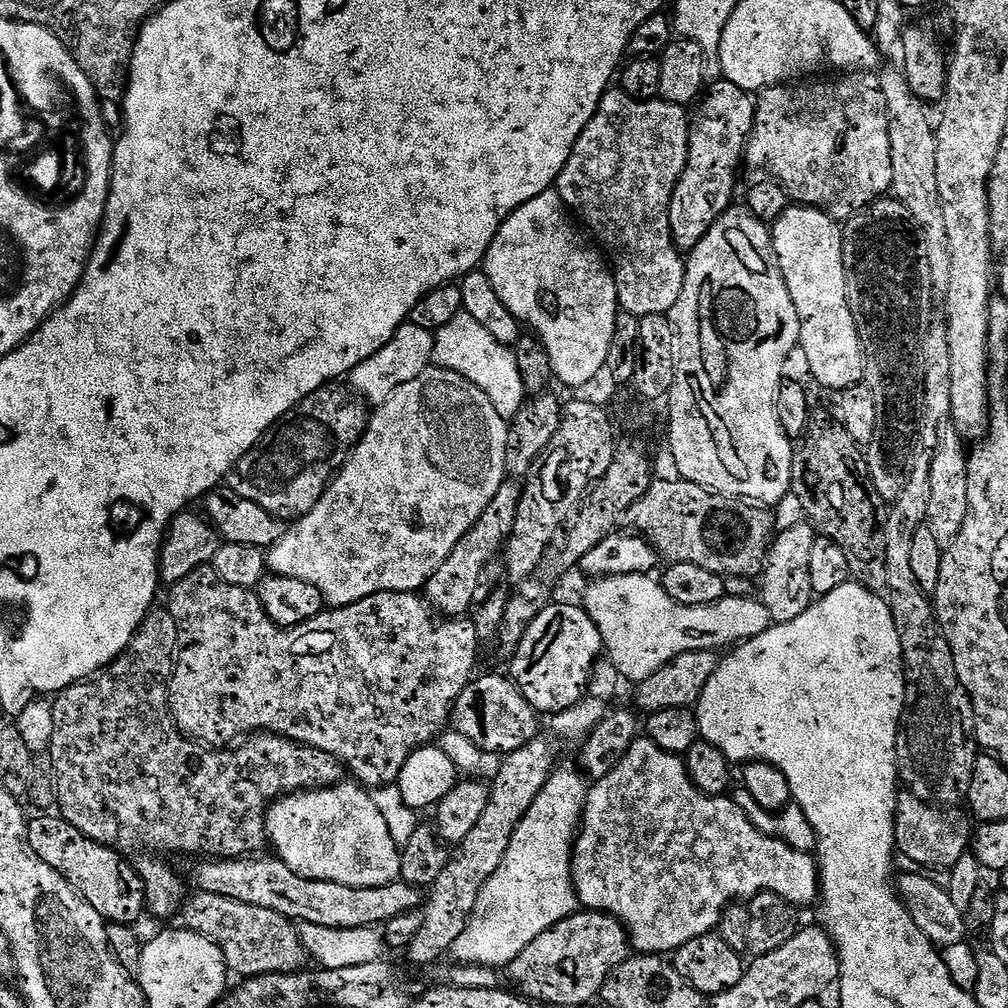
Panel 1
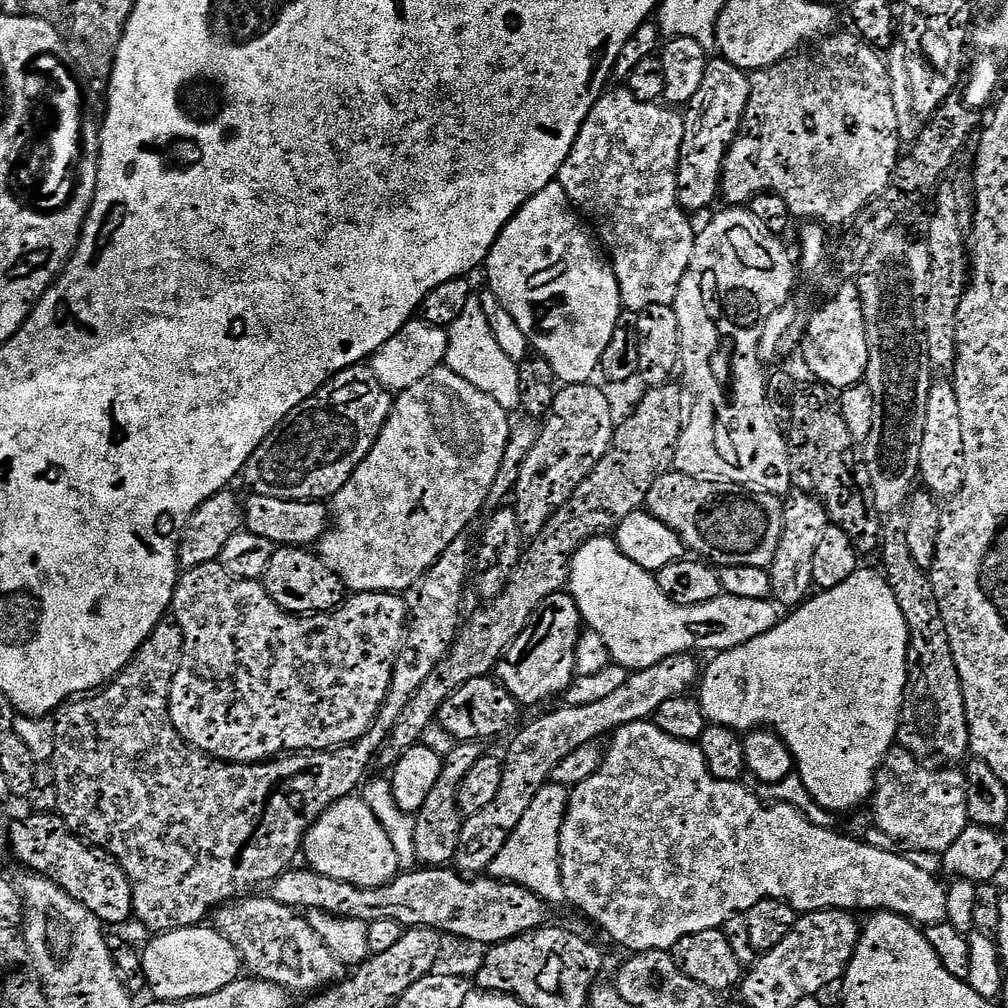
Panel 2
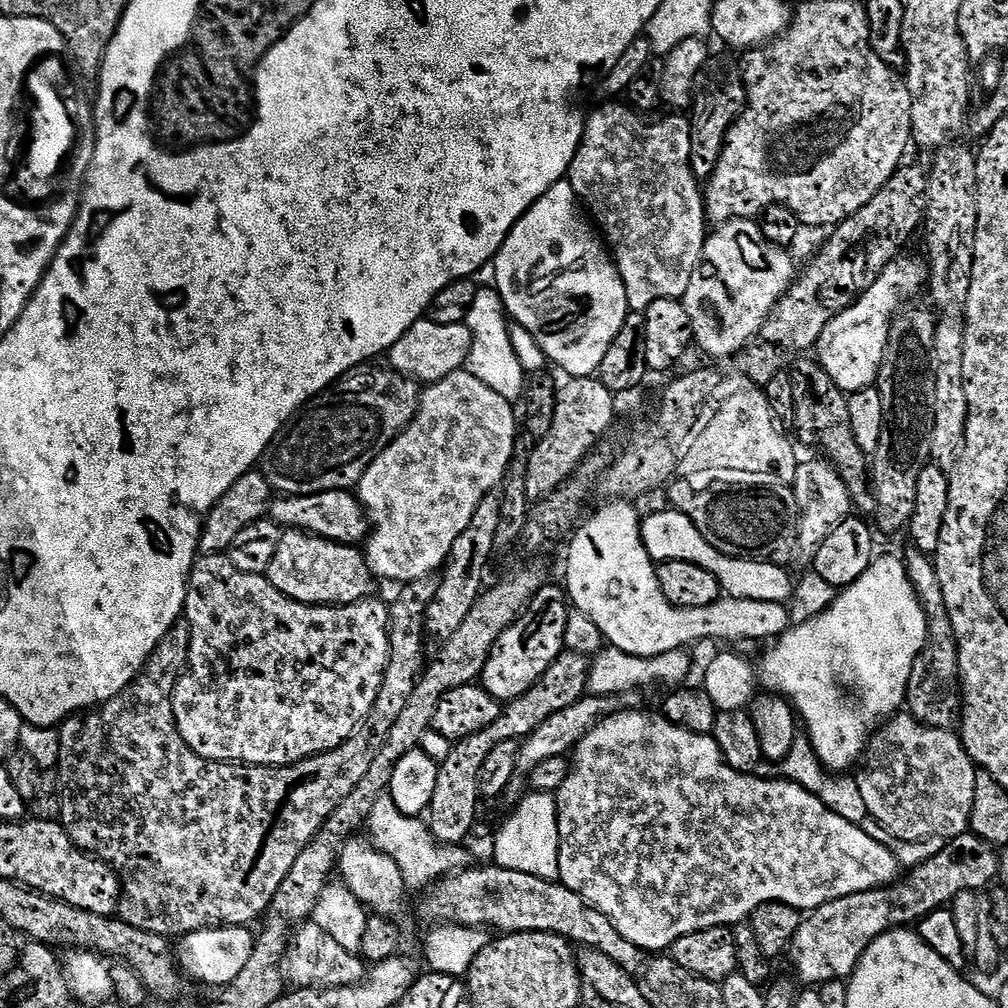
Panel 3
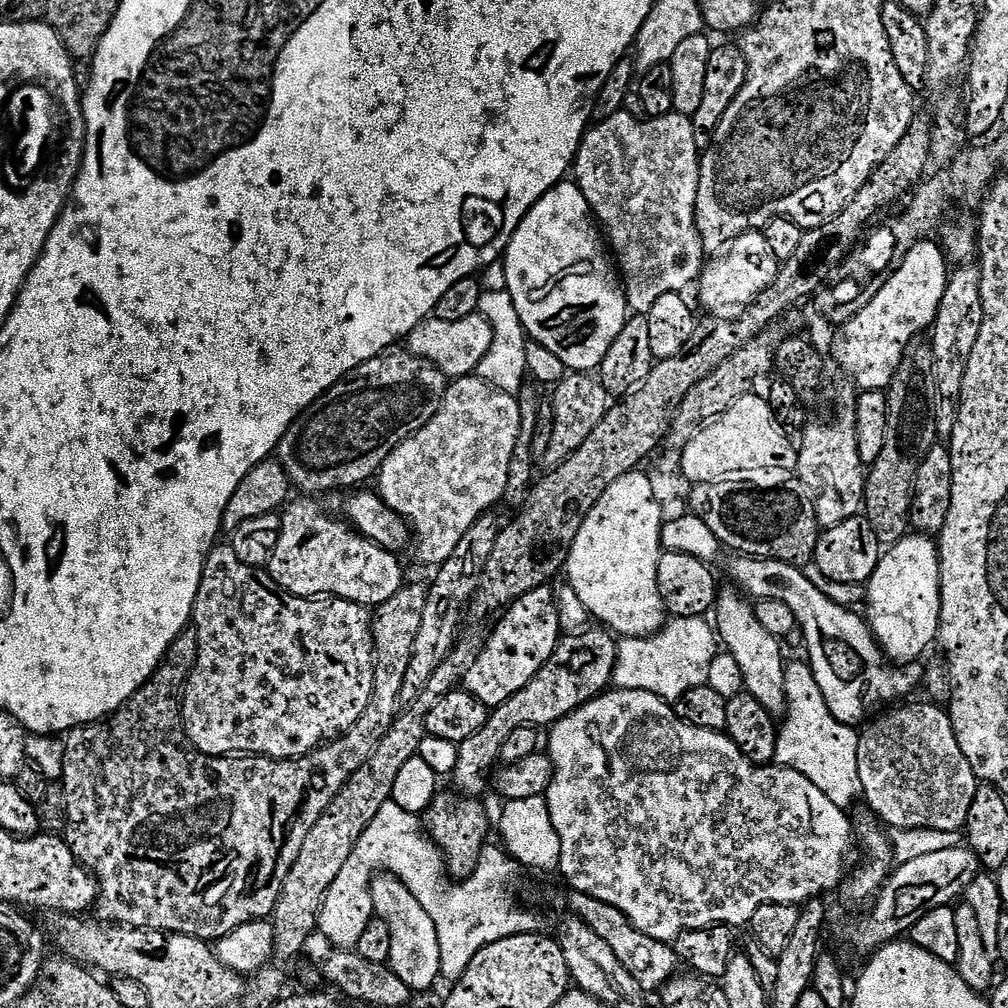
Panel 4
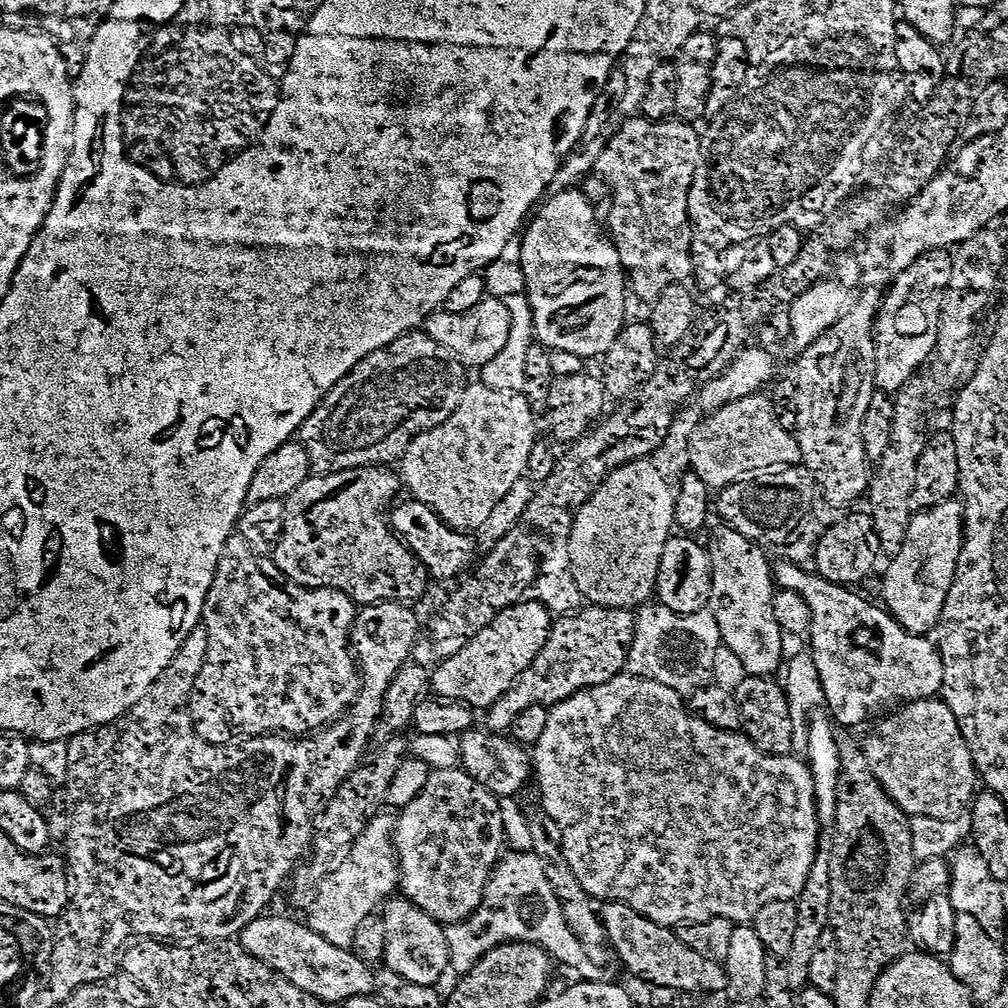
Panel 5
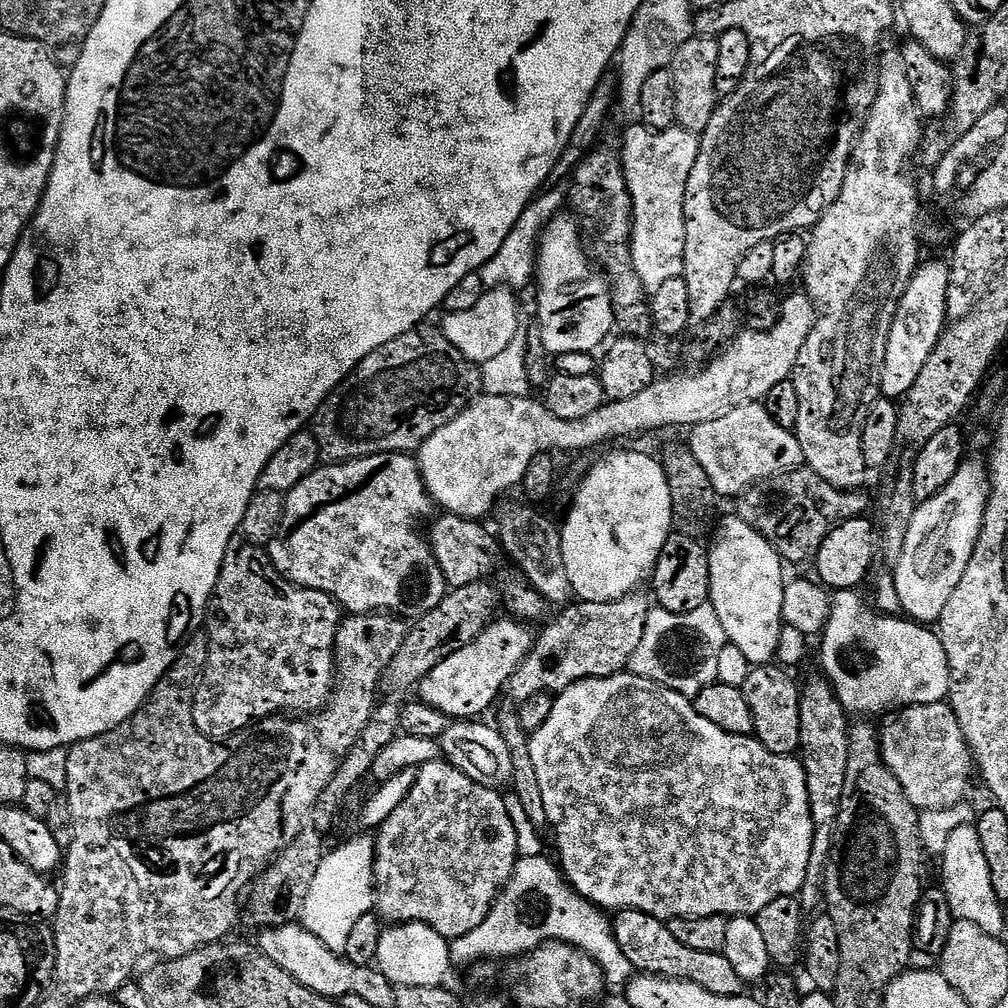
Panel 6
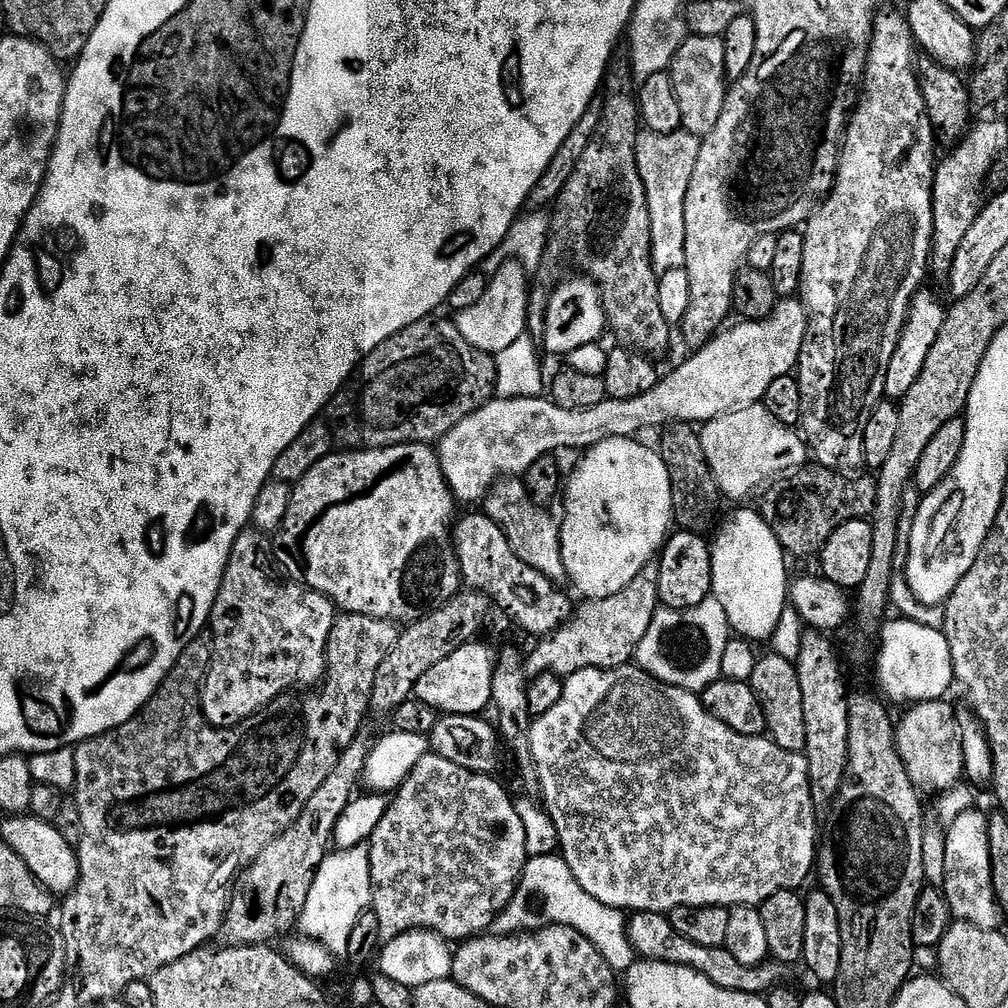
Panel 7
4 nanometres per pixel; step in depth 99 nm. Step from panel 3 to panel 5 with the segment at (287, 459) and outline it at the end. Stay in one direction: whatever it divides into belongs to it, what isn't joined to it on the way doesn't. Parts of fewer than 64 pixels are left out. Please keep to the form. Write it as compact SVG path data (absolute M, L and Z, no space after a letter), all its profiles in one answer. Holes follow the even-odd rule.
M413 330L407 332L404 336L400 336L394 342L390 342L382 350L378 350L374 354L370 354L362 363L356 367L350 374L346 374L346 378L342 378L342 382L335 384L324 396L324 401L312 411L310 418L306 418L306 422L301 426L298 433L298 443L306 450L306 454L310 460L310 466L313 473L317 476L329 476L335 472L345 472L346 470L354 470L355 468L375 468L377 466L392 466L403 457L404 452L414 442L414 438L418 438L423 432L422 420L414 416L444 416L450 418L450 414L454 414L454 410L458 410L458 406L462 402L462 394L466 387L466 369L459 360L455 360L442 346L438 346L438 342L434 342L434 338L430 338L427 331Z

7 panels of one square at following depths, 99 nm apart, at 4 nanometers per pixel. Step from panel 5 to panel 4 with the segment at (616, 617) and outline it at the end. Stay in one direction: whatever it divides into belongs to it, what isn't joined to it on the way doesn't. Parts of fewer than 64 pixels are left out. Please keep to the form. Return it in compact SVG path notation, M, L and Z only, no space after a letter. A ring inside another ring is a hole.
M588 626L576 635L565 635L542 670L538 670L518 694L491 709L486 726L482 726L480 732L458 745L458 764L450 777L451 783L456 783L453 784L455 791L473 798L483 797L483 792L490 788L490 777L497 767L502 742L506 742L511 731L540 724L551 726L605 691L612 684L617 647L617 637L600 626Z

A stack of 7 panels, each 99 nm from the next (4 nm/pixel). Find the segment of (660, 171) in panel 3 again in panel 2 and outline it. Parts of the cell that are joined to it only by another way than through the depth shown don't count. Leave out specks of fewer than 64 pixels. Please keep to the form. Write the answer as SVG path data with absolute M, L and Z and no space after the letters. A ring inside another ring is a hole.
M626 90L612 91L605 91L590 110L562 166L558 183L572 199L573 209L596 223L599 243L606 249L618 278L621 305L638 314L650 306L675 305L678 286L694 254L697 229L692 228L689 213L678 202L678 166L685 117L663 103L638 102L638 98Z

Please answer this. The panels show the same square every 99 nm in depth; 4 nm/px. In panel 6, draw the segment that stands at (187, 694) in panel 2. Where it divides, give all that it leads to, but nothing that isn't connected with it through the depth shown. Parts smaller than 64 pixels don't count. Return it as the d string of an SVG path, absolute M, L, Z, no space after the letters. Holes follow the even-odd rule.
M233 542L228 546L228 553L220 571L220 577L212 591L212 602L208 605L206 629L208 628L208 644L206 643L206 663L202 669L202 683L196 689L194 702L194 722L202 734L212 740L223 741L231 738L253 724L267 720L277 714L315 714L321 708L328 707L334 691L334 653L336 650L336 635L342 623L342 609L331 596L324 592L316 592L313 588L299 588L291 584L274 566L271 556L263 547L247 542Z

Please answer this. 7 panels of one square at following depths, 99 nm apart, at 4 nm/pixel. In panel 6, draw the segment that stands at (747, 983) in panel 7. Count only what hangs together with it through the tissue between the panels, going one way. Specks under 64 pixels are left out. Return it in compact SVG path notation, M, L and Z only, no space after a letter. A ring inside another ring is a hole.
M620 910L614 916L614 931L618 946L622 946L622 954L626 954L626 958L630 958L632 967L637 973L694 982L698 986L702 986L702 990L710 990L710 994L718 994L719 996L745 995L745 981L740 980L738 974L734 974L734 966L730 966L730 958L726 958L723 952L706 954L702 950L690 950L690 946L682 946L682 942L678 942L678 938L674 938L674 934L670 934L668 925L663 920L648 916L644 912Z

